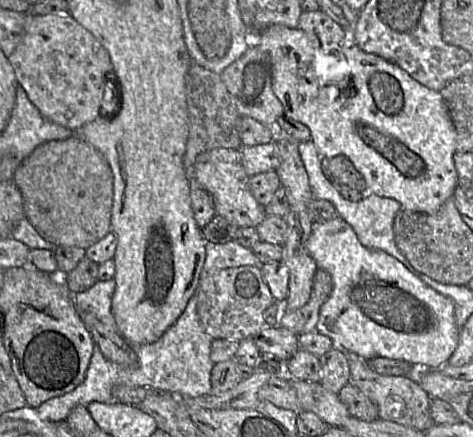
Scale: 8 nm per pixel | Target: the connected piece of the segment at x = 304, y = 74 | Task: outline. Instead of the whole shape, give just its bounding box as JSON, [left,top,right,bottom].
[253,24,457,213]

